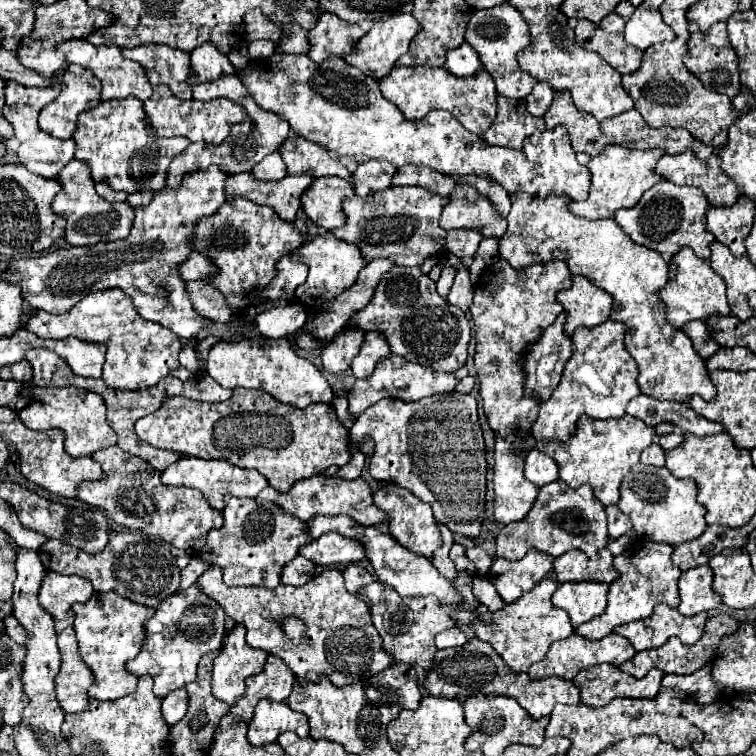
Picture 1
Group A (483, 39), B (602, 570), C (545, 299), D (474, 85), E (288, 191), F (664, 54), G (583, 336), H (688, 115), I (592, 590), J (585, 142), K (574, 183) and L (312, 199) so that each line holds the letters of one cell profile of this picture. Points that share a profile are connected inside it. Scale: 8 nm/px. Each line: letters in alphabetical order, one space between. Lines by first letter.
A
B
C
D
E
F H
G
I
J
K
L

